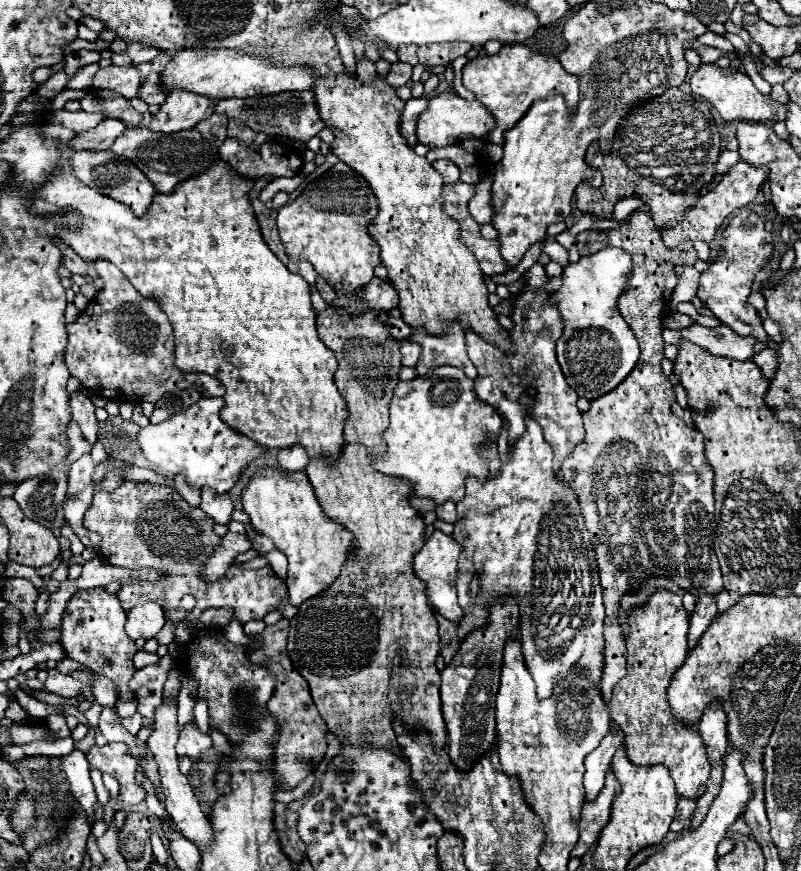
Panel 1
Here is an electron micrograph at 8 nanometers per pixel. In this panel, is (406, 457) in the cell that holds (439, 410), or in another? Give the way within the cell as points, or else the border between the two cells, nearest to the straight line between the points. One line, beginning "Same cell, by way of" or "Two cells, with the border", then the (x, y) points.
Same cell, by way of (424, 432)

